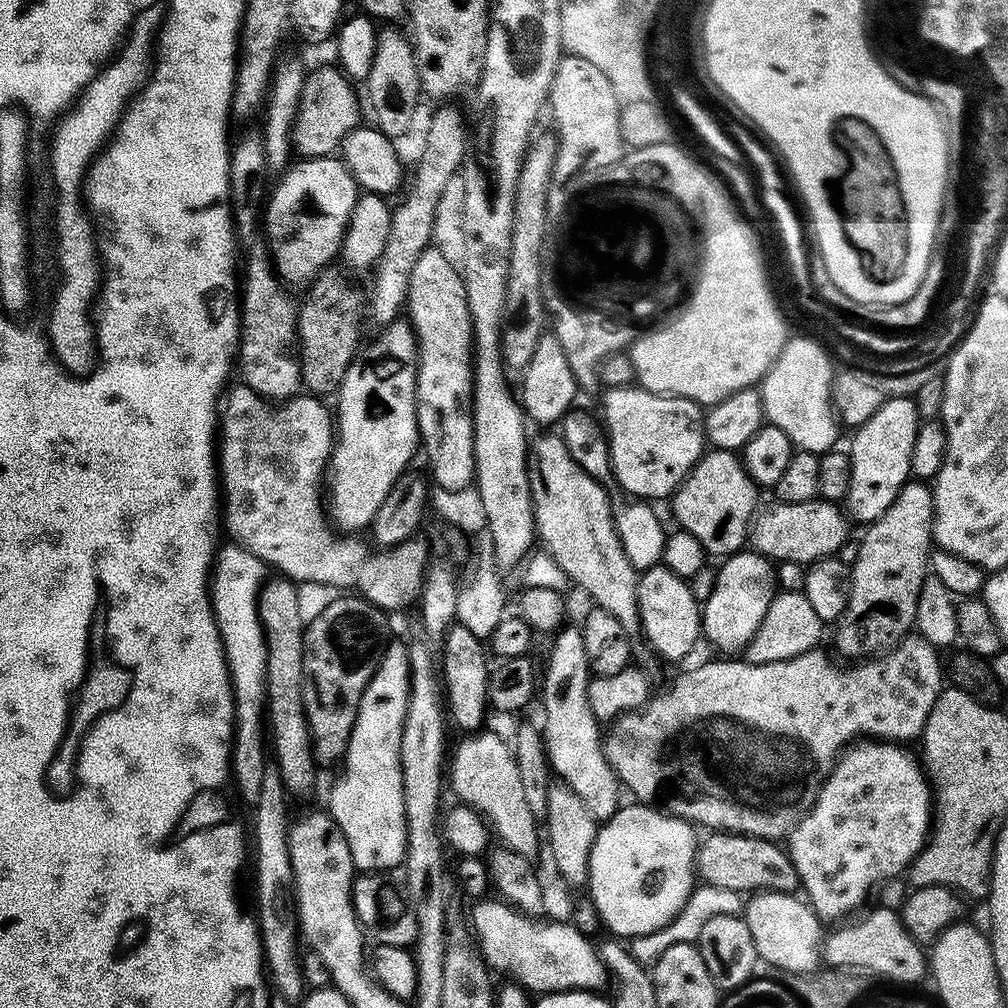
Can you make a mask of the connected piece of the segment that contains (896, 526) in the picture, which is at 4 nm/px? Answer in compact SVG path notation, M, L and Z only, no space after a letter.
M908 482L877 520L863 530L856 561L851 561L848 605L836 628L836 648L844 656L872 658L897 645L913 631L918 594L930 575L932 489L924 482Z

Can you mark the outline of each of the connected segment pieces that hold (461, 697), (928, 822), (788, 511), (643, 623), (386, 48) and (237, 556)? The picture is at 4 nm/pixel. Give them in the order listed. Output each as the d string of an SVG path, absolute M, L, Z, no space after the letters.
M454 624L446 633L442 643L442 662L440 672L444 685L444 694L449 715L464 730L464 732L477 731L486 710L488 711L488 673L490 666L486 660L487 653L483 652L483 641L480 641L470 630L459 624Z
M864 738L859 742L841 751L831 774L824 779L824 785L816 793L816 801L812 808L802 819L794 826L794 830L789 832L786 837L786 851L792 857L794 866L798 874L802 877L803 883L808 884L807 899L810 905L821 918L827 916L844 916L847 912L852 912L855 908L863 909L865 907L864 899L868 896L868 891L872 888L875 880L887 882L893 878L899 877L912 863L912 859L924 849L924 844L928 840L928 834L932 826L932 817L934 815L934 793L926 779L926 773L922 767L921 761L915 755L911 756L907 752L907 747L901 746L896 742L885 742L875 738Z
M817 498L793 504L772 502L769 508L761 507L757 511L750 525L750 548L751 551L759 552L761 556L766 556L773 562L785 560L807 566L815 560L825 560L826 557L839 553L839 548L848 540L848 524L850 525L850 520L845 509L831 500Z
M657 566L645 568L639 573L640 585L638 590L638 610L640 611L640 631L643 639L648 639L648 644L664 660L680 660L692 652L692 647L702 636L702 608L694 598L689 581L684 580L678 574L674 574L669 568Z
M383 25L376 33L374 58L368 68L368 98L374 112L374 126L388 139L395 139L406 132L414 106L418 103L422 89L417 70L416 55L409 37L397 25Z
M232 542L229 545L229 548L221 547L214 557L210 573L210 595L212 598L212 613L216 616L216 625L224 643L224 657L228 663L228 674L232 678L232 697L236 700L236 722L230 770L234 775L234 784L236 780L241 794L249 802L255 802L266 788L264 786L264 752L266 756L266 689L264 675L266 674L268 646L264 643L264 625L261 624L258 614L258 598L260 597L260 586L266 579L266 565L263 560L259 560L254 553L246 550L240 544Z

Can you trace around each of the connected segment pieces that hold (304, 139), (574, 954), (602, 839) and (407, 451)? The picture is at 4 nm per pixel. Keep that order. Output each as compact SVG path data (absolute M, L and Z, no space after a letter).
M339 67L316 68L304 78L304 89L296 121L292 127L293 151L302 158L319 158L331 155L343 144L345 136L358 127L360 104L356 101L353 81L345 76Z
M484 898L473 903L476 905L472 908L470 921L479 955L489 969L509 972L517 985L532 994L600 990L610 980L610 973L601 962L597 947L592 946L592 940L572 922L545 922L524 915L503 899L492 899Z
M632 802L629 808L627 808L627 806L617 808L610 819L603 821L603 823L599 825L596 841L593 842L593 848L590 850L589 854L589 872L586 883L587 891L588 889L590 890L588 892L590 893L593 906L596 907L603 927L608 927L609 930L612 931L609 933L615 934L620 938L625 938L624 936L628 936L627 938L646 936L665 927L675 919L677 914L686 906L687 899L690 898L694 889L694 869L696 866L696 849L698 847L698 835L696 836L697 829L693 827L689 821L683 820L681 816L674 816L661 810L659 807L656 807L657 809L652 807L656 806L649 806L644 802Z
M404 318L395 319L381 332L384 333L353 360L334 396L336 438L326 469L326 492L332 495L330 516L335 527L348 534L355 533L355 528L367 529L371 525L374 514L378 514L378 506L386 502L386 494L390 494L400 475L409 471L411 464L408 463L421 447L416 417L416 334Z

